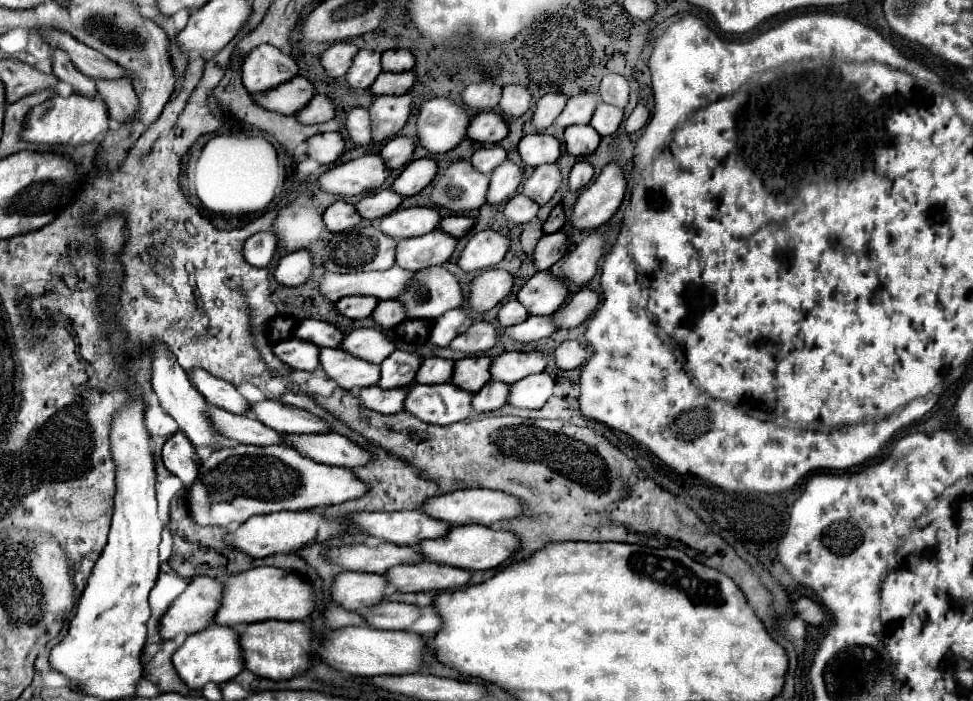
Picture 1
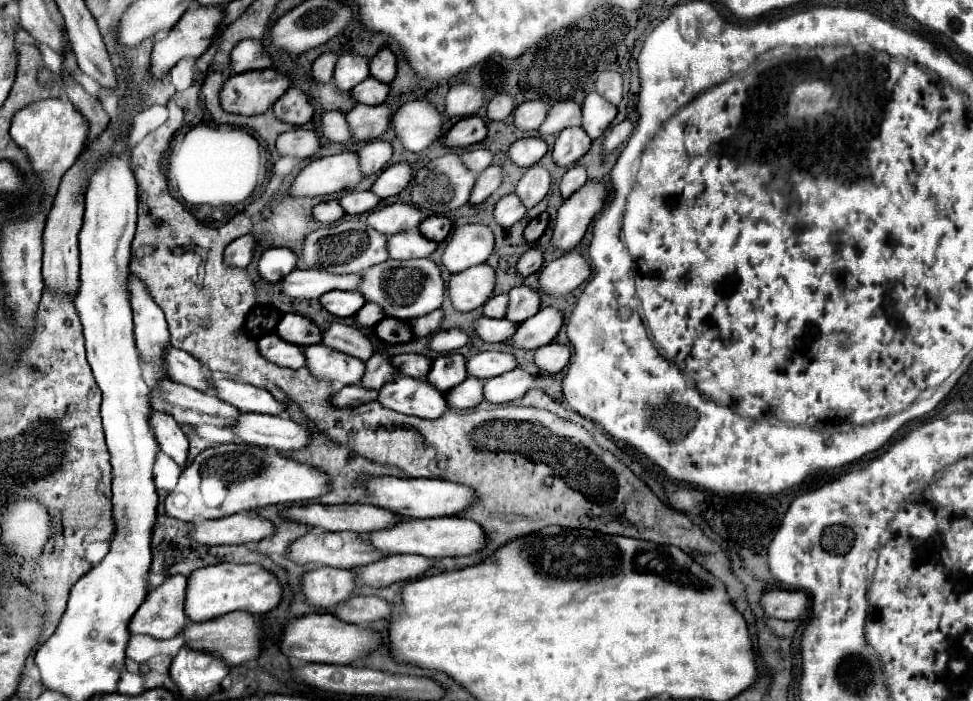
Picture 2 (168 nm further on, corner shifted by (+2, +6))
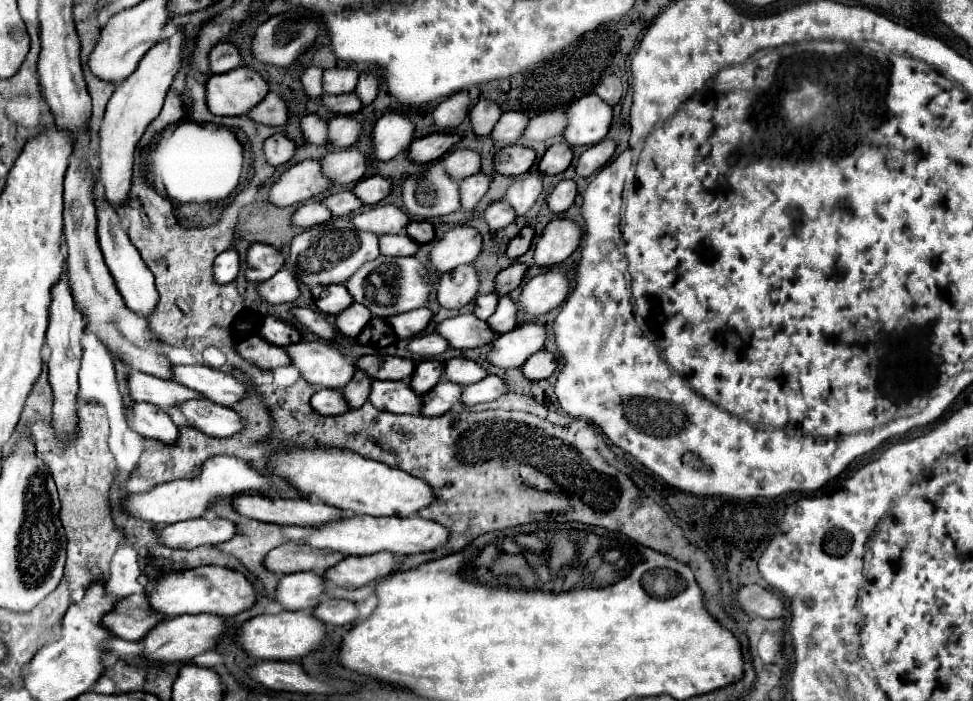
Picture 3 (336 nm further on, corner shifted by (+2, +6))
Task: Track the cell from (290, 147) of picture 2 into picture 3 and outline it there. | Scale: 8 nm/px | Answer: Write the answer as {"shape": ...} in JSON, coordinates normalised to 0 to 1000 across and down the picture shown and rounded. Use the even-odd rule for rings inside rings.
{"shape":[[[284,190],[271,201],[269,215],[271,215],[273,230],[280,238],[286,238],[286,235],[292,235],[302,221],[302,204],[294,193]]]}

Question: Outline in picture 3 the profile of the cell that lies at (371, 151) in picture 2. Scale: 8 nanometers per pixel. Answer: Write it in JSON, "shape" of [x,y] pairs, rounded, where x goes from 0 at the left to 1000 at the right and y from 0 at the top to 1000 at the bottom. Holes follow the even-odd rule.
{"shape":[[[366,213],[339,215],[329,227],[329,233],[331,233],[333,250],[337,250],[337,255],[343,264],[366,261],[376,247],[376,230]]]}

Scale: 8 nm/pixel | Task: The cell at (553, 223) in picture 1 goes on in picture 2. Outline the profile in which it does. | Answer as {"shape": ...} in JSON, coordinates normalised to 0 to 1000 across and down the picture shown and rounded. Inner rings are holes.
{"shape":[[[559,301],[557,307],[553,307],[551,312],[547,312],[545,318],[543,318],[543,324],[541,324],[541,330],[539,330],[539,338],[541,338],[541,344],[543,347],[549,347],[549,344],[553,344],[555,338],[557,338],[557,332],[561,330],[561,324],[563,324],[563,304]]]}

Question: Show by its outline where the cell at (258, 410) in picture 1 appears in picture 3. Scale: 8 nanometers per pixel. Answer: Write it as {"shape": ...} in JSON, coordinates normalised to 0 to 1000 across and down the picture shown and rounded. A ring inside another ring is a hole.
{"shape":[[[179,521],[177,535],[185,549],[232,581],[243,578],[253,563],[253,549],[214,521]]]}

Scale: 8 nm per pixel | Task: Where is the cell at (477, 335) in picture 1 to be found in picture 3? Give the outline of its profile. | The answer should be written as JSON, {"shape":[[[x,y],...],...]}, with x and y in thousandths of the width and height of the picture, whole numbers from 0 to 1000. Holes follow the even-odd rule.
{"shape":[[[450,475],[428,478],[419,489],[419,501],[434,506],[434,509],[448,509],[448,506],[456,504],[458,498],[460,498],[460,486],[456,486],[456,481],[452,481]]]}

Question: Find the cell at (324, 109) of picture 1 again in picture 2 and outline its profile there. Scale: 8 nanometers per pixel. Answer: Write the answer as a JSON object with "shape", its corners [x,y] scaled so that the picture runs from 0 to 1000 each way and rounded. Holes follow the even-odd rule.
{"shape":[[[300,124],[296,127],[296,133],[292,133],[288,138],[288,144],[282,147],[282,161],[286,170],[300,175],[300,178],[312,178],[323,167],[323,153],[317,144],[314,133]]]}

